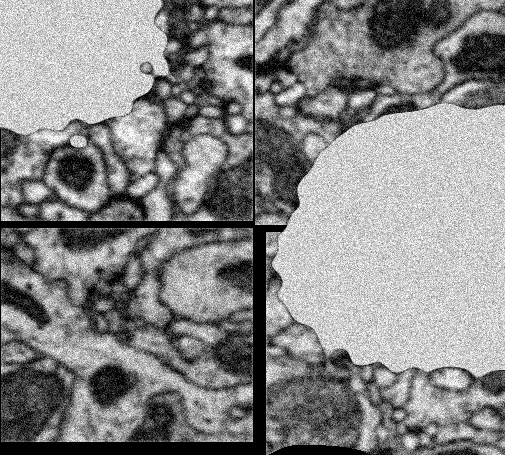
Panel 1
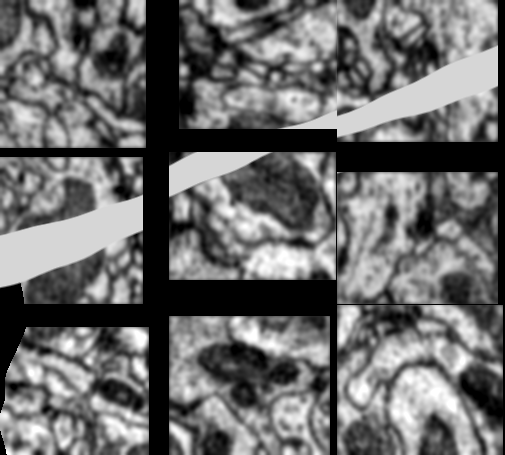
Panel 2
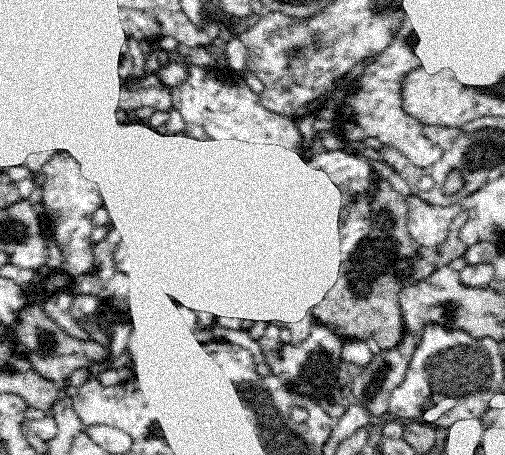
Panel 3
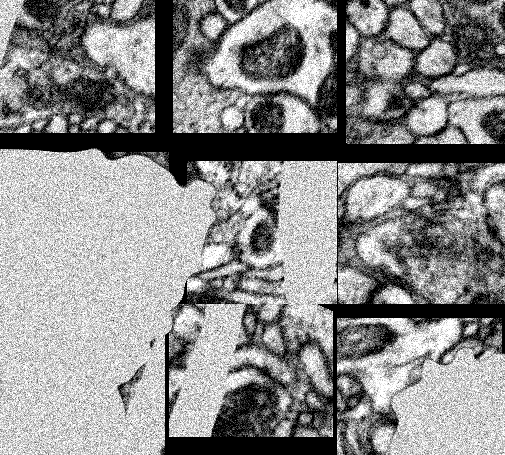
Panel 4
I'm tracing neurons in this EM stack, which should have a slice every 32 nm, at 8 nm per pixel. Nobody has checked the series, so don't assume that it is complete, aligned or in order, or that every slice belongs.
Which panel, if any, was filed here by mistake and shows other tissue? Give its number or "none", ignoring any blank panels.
4

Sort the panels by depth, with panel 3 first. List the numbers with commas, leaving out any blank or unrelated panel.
3, 2, 1

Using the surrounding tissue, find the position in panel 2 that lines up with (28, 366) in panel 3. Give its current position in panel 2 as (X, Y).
(85, 52)

